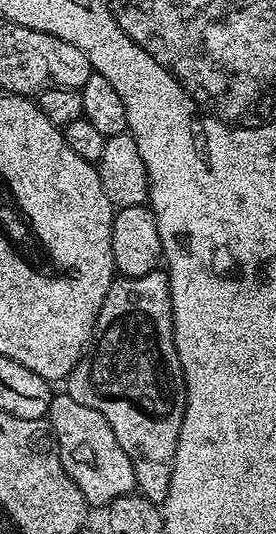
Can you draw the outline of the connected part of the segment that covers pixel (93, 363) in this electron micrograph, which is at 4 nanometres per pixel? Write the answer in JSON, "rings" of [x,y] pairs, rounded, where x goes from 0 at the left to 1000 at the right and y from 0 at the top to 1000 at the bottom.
{"rings":[[[569,504],[514,519],[409,521],[384,564],[348,596],[333,637],[246,702],[239,723],[239,738],[268,743],[268,751],[326,758],[326,766],[355,766],[355,773],[399,788],[399,803],[413,803],[413,818],[428,818],[442,848],[457,848],[457,856],[471,856],[471,871],[486,871],[493,919],[551,942],[591,944],[616,916],[645,811],[674,773],[674,721],[659,684],[645,676],[645,654],[630,646],[616,534],[591,506]]]}

